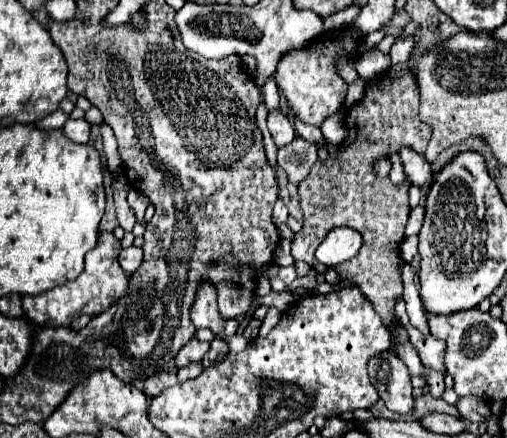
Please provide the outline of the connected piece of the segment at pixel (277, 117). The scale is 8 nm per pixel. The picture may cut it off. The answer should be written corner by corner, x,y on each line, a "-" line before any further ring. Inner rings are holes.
280,110
268,114
268,130
270,130
270,134
274,138
274,144
278,148
282,148
282,146
286,146
294,140
294,130
288,122
288,116
284,116

